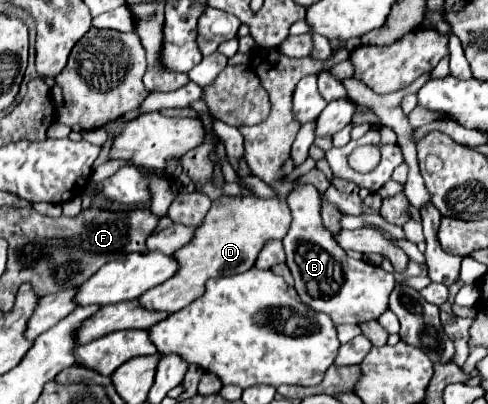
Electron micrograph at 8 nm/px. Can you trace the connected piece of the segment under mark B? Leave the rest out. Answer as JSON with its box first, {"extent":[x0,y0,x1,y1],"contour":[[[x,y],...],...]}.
{"extent":[283,186,397,324],"contour":[[[299,186],[293,190],[289,194],[289,208],[293,222],[283,238],[283,248],[299,298],[313,310],[329,314],[333,324],[363,324],[377,320],[389,308],[389,294],[397,284],[395,274],[371,266],[365,260],[353,260],[345,250],[339,250],[339,244],[335,246],[331,234],[321,226],[321,202],[313,186]]]}

